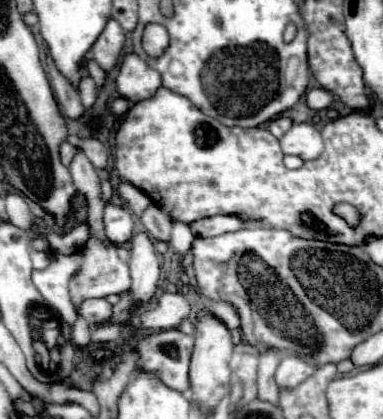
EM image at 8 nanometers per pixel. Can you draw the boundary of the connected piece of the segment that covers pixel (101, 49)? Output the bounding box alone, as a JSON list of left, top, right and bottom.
[92,18,126,72]

